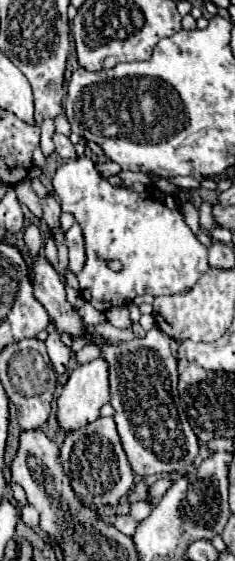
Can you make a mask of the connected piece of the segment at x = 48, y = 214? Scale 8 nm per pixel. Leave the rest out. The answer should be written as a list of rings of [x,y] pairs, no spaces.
[[[53,196],[43,198],[43,218],[45,218],[47,226],[49,226],[51,236],[53,236],[53,234],[57,232],[57,228],[59,228],[59,216],[61,216],[61,206],[59,206],[59,202],[57,202]]]

